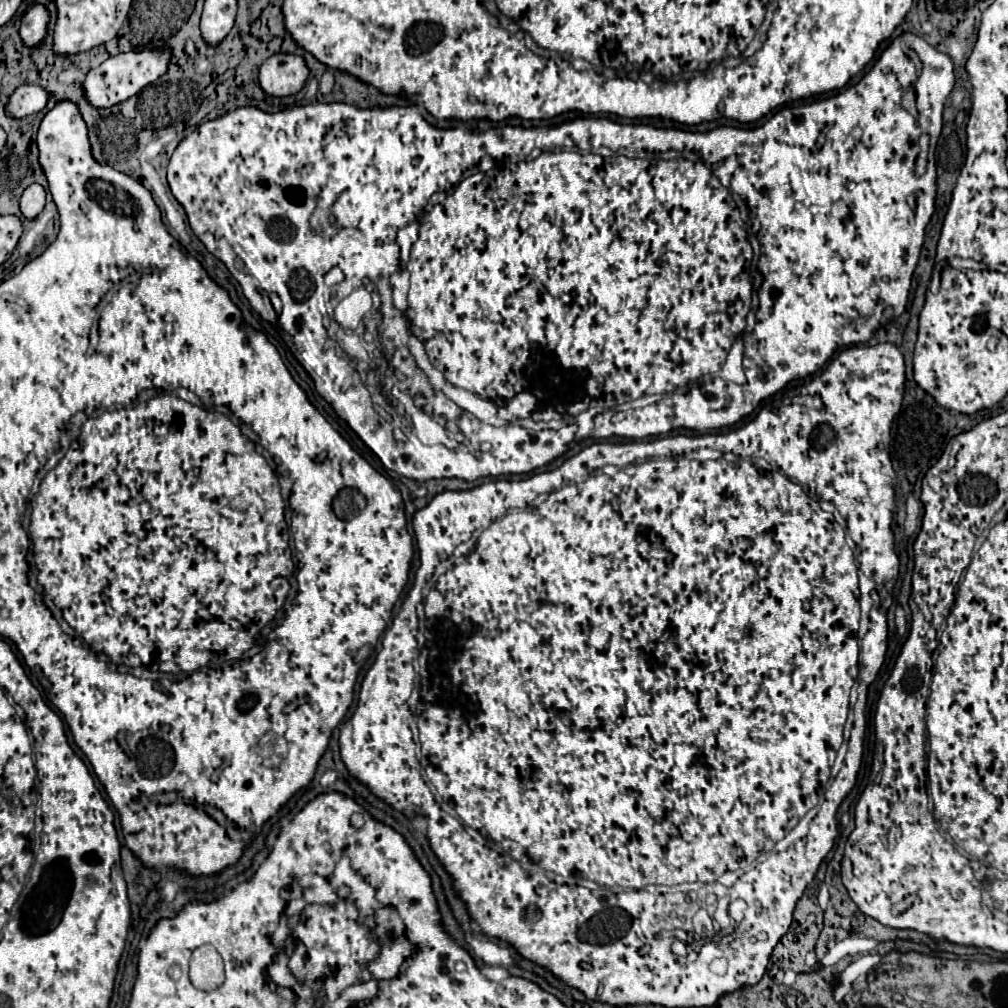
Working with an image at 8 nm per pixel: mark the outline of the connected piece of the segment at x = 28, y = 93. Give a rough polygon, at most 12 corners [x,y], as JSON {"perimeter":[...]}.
{"perimeter":[[21,84],[9,98],[5,112],[25,118],[45,108],[49,92]]}

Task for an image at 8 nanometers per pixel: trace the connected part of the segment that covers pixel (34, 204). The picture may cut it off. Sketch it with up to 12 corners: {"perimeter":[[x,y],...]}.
{"perimeter":[[29,184],[19,200],[21,214],[35,218],[45,208],[45,188]]}

